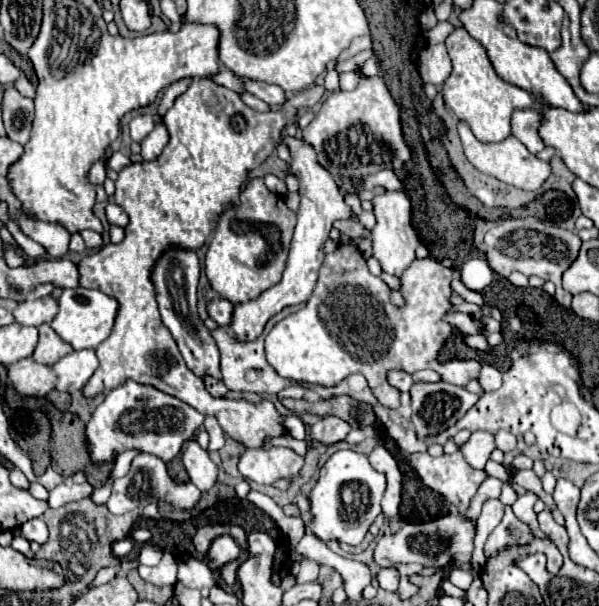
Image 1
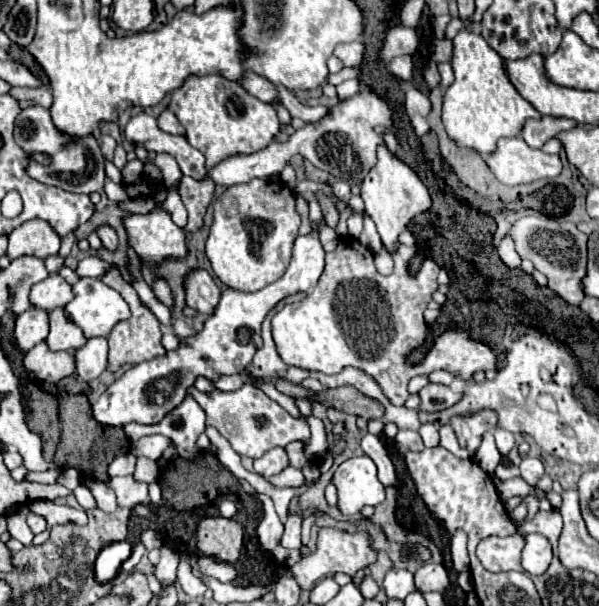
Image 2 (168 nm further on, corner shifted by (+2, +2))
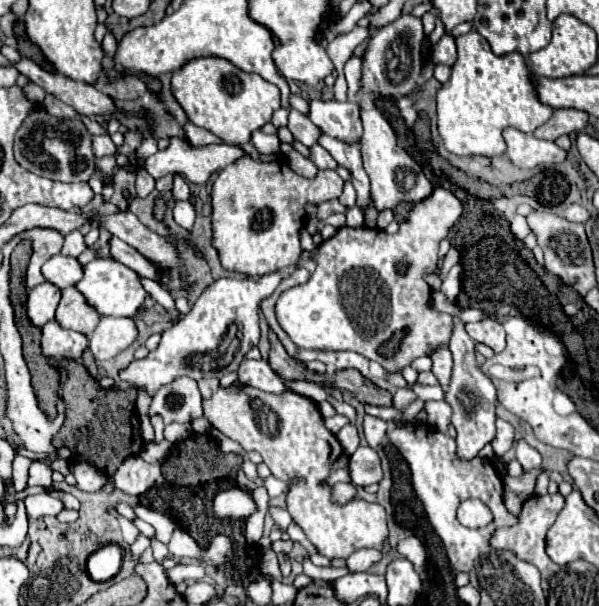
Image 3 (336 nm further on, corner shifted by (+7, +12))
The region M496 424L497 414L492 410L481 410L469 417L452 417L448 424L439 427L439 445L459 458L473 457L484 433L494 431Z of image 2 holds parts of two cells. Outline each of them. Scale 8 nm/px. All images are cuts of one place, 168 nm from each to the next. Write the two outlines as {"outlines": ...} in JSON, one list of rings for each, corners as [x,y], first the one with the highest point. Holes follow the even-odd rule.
{"outlines":[[[[481,410],[481,413],[469,417],[452,417],[449,423],[456,433],[460,446],[475,452],[484,433],[497,428],[497,414],[492,410]]],[[[450,423],[444,424],[444,426],[439,427],[439,429],[440,447],[448,450],[452,454],[455,454],[459,458],[467,459],[473,457],[473,452],[470,452],[470,450],[466,450],[466,448],[462,448],[462,446],[460,446],[456,433],[452,429],[452,425]]]]}

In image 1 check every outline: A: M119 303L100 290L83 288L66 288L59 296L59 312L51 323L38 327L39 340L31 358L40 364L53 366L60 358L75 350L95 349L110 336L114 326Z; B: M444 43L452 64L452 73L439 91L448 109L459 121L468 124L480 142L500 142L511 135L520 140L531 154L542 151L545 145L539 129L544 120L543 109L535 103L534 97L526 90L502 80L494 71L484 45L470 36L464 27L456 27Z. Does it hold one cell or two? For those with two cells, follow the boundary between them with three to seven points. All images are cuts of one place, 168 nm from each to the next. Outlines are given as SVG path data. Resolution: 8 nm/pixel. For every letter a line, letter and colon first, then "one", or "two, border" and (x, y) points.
A: two, border (51, 323), (54, 331), (67, 341), (74, 350)
B: two, border (536, 104), (529, 108), (516, 109), (511, 114), (511, 134)

